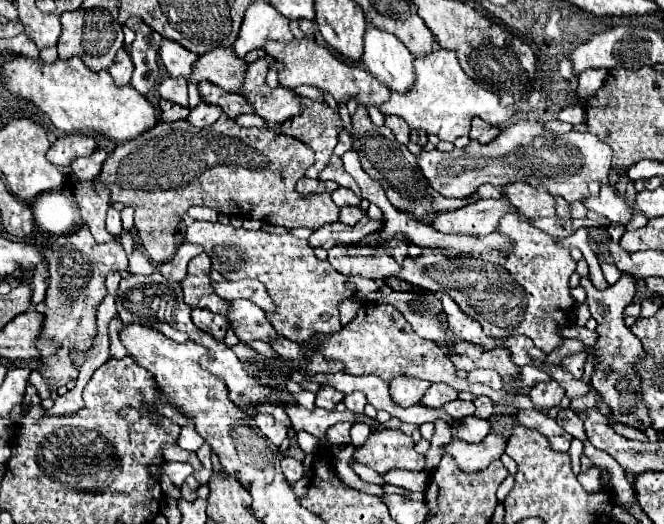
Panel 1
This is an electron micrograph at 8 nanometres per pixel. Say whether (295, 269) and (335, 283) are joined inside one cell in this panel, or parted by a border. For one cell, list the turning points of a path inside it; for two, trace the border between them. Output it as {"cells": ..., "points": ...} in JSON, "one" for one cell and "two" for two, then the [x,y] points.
{"cells":"one","points":[[314,286]]}

